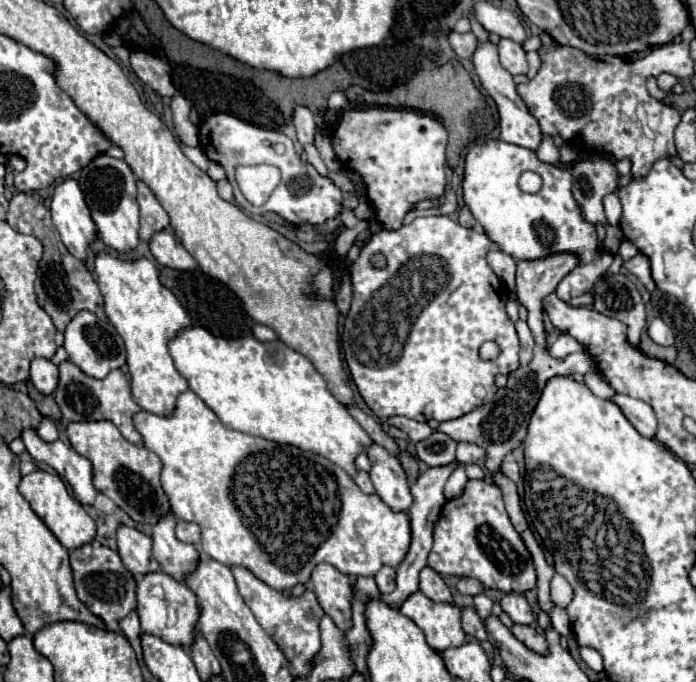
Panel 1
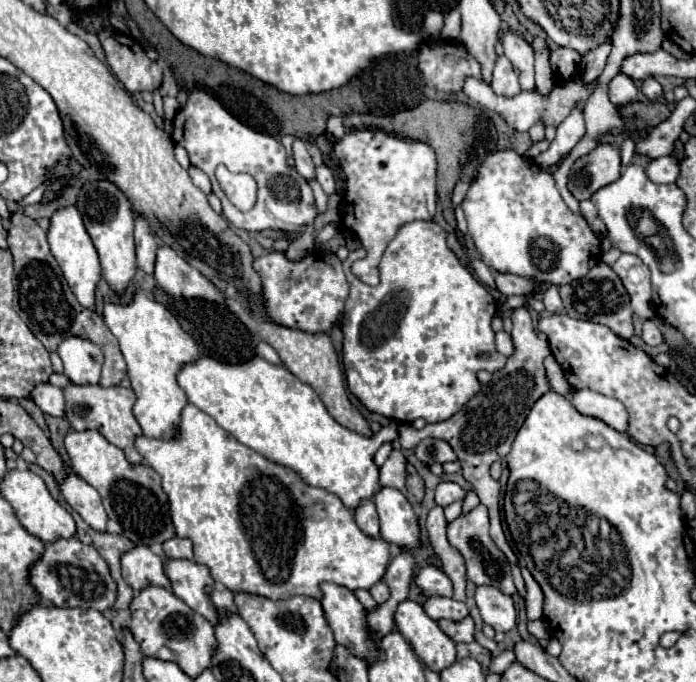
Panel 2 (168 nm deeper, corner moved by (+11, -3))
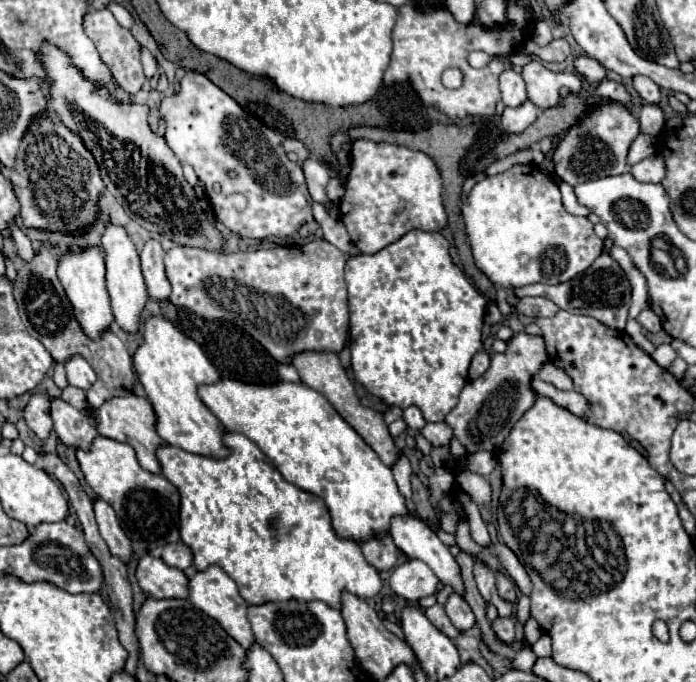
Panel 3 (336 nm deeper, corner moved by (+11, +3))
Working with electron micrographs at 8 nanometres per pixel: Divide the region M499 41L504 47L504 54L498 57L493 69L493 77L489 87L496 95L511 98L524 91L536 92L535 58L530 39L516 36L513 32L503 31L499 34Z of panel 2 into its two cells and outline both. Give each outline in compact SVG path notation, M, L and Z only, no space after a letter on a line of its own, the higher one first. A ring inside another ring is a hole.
M503 31L499 34L499 41L504 47L504 54L518 73L520 89L536 92L535 58L530 39L516 36L513 32Z
M505 55L499 56L493 69L489 87L496 95L511 98L522 92L518 84L518 73Z

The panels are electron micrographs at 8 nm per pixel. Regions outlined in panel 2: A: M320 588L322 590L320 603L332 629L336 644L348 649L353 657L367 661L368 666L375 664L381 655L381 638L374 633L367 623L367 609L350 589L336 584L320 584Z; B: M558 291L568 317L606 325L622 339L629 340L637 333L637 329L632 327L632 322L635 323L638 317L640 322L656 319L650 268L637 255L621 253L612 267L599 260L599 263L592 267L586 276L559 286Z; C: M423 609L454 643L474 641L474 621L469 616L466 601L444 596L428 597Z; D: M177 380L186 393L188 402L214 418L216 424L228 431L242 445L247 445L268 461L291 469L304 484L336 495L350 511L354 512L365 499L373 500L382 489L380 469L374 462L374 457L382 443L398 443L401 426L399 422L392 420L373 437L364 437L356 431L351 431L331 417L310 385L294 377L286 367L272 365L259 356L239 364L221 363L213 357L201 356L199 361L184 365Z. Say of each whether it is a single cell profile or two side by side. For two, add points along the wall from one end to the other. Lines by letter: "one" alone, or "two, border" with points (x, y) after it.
A: one
B: two, border (612, 267), (611, 269), (620, 279), (629, 296), (634, 320)
C: two, border (468, 616), (457, 622), (443, 618), (437, 622)
D: one

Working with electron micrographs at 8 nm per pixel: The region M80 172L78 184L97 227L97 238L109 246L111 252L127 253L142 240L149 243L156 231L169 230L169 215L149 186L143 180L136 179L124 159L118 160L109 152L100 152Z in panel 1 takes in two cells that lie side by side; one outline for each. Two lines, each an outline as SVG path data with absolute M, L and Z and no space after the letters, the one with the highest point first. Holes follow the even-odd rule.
M100 152L80 172L78 184L97 227L97 238L115 254L135 249L140 242L140 212L136 200L136 176L129 164L124 159L111 157L109 152Z
M136 179L137 203L140 212L140 241L149 243L156 231L169 230L170 218L161 203L143 180Z

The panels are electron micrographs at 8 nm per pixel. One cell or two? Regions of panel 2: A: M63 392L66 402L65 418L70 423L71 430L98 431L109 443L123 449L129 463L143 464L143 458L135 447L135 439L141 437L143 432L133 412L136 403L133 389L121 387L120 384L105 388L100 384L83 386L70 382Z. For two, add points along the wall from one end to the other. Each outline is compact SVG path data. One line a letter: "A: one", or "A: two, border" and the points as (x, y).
A: one

